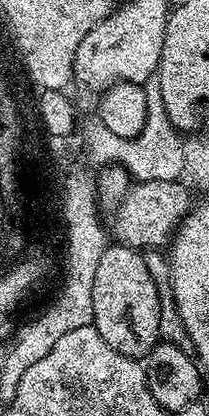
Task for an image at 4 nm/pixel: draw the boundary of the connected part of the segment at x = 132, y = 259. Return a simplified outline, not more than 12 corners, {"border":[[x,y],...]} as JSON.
{"border":[[104,249],[93,331],[120,354],[160,343],[160,298],[139,249]]}

